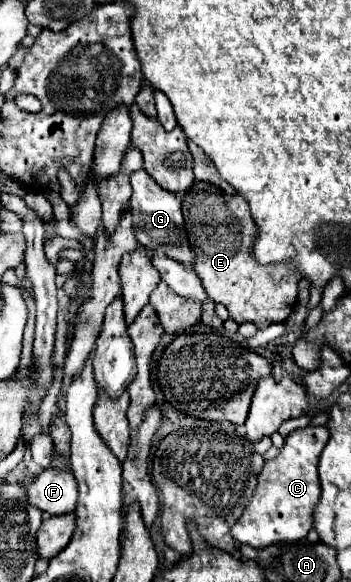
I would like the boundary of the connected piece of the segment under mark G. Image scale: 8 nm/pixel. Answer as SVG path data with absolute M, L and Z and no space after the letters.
M134 171L130 175L132 183L132 197L130 197L130 213L132 213L132 225L134 233L138 239L138 245L142 245L148 251L156 251L162 255L168 255L180 263L192 263L194 261L194 251L190 249L186 231L184 231L184 219L182 219L182 209L180 209L180 199L156 185L156 181L144 171Z

